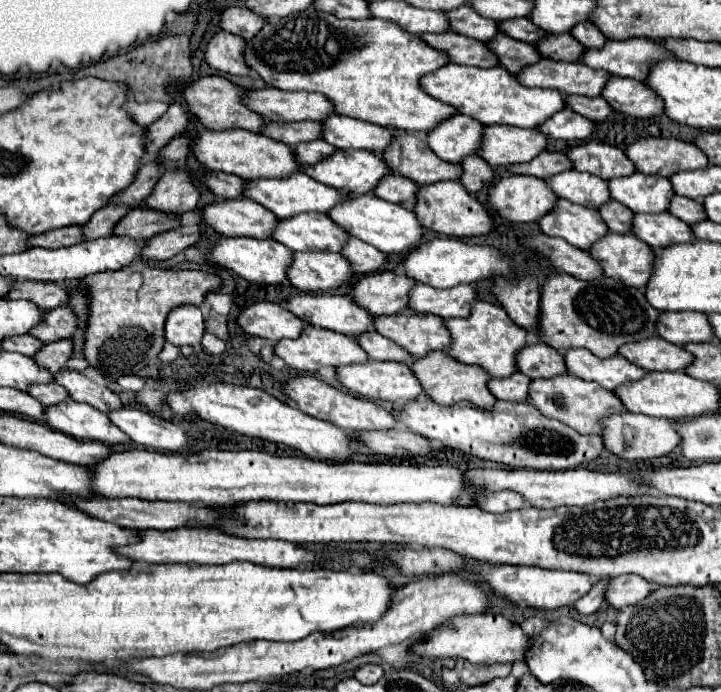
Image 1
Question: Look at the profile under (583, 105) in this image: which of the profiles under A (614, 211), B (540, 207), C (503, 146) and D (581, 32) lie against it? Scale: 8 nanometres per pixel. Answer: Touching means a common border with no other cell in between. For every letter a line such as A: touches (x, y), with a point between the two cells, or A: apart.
A: apart
B: apart
C: apart
D: apart

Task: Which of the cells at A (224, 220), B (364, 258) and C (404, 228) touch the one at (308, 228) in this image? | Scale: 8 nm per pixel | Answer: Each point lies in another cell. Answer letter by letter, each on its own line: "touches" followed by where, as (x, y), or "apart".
A: touches (273, 229)
B: touches (344, 243)
C: touches (338, 225)

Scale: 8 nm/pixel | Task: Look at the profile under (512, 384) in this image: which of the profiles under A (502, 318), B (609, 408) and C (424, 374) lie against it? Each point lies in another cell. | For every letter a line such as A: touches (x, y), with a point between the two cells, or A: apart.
A: touches (504, 377)
B: touches (527, 390)
C: touches (490, 391)

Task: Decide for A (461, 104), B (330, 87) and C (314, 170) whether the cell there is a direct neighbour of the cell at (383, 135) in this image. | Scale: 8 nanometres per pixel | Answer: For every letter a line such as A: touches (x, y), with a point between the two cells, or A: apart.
A: apart
B: touches (367, 121)
C: touches (358, 149)

